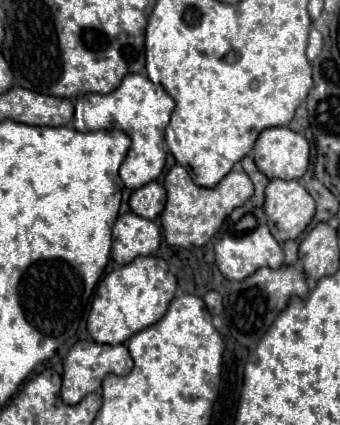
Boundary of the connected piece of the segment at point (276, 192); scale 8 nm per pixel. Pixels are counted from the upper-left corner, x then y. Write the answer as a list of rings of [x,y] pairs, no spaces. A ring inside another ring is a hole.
[[[270,180],[264,212],[278,242],[302,236],[316,214],[316,202],[298,180]]]

